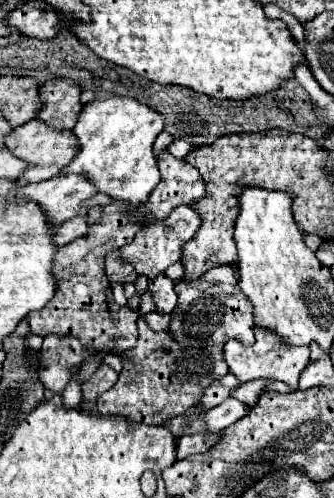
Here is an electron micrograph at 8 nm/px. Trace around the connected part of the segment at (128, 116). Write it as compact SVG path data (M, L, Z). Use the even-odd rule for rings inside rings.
M112 95L86 103L72 131L80 141L80 151L74 161L62 169L62 173L88 173L88 179L92 179L100 193L128 201L130 207L144 203L144 199L148 199L152 189L160 183L152 145L164 131L162 113L138 103L136 99Z

